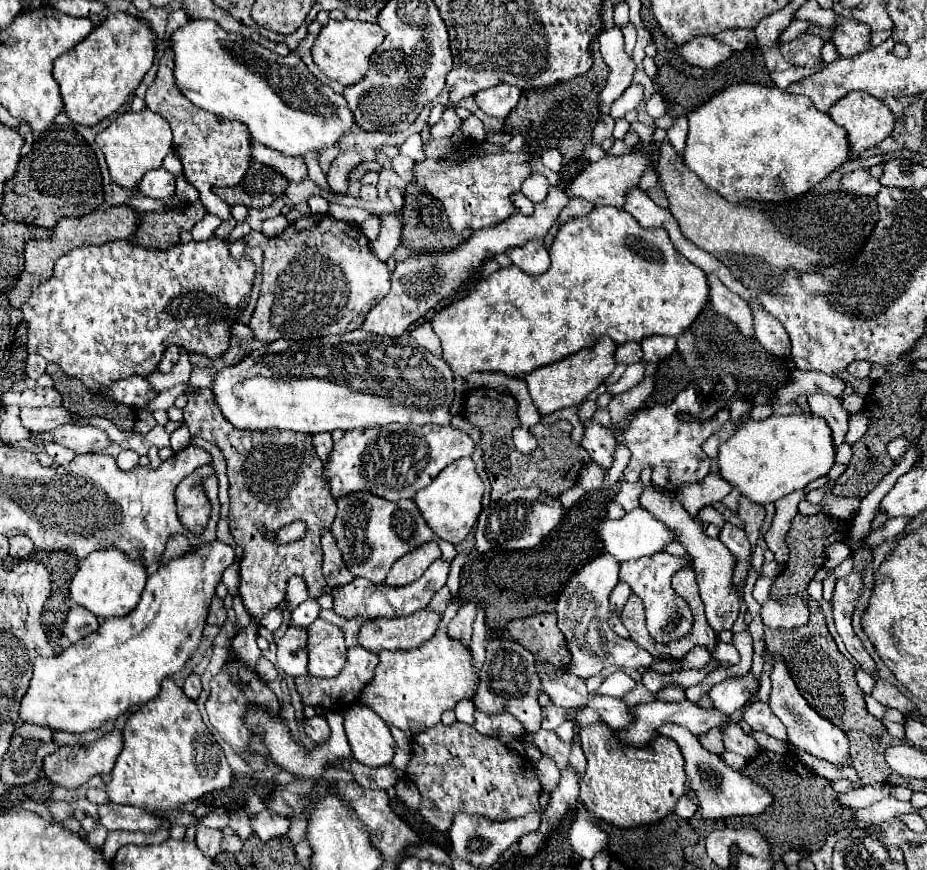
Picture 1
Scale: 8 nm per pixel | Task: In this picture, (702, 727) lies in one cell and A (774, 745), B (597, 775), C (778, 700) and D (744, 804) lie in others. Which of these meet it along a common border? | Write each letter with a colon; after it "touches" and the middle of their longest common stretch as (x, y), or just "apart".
A: apart
B: touches (630, 744)
C: apart
D: touches (676, 723)

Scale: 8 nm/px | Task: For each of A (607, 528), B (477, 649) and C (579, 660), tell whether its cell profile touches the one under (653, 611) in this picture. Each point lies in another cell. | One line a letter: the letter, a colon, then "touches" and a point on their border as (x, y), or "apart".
A: touches (641, 557)
B: apart
C: touches (618, 572)

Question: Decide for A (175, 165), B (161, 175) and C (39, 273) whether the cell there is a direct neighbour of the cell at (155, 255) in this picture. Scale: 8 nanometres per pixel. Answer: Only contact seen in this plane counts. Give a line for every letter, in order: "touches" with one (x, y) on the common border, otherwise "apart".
A: apart
B: apart
C: touches (64, 254)

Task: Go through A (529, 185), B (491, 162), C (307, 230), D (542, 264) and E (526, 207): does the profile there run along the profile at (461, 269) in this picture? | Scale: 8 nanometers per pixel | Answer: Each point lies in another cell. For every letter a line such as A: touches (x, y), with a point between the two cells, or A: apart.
A: touches (545, 198)
B: touches (494, 224)
C: touches (379, 301)
D: touches (525, 243)
E: touches (528, 214)

